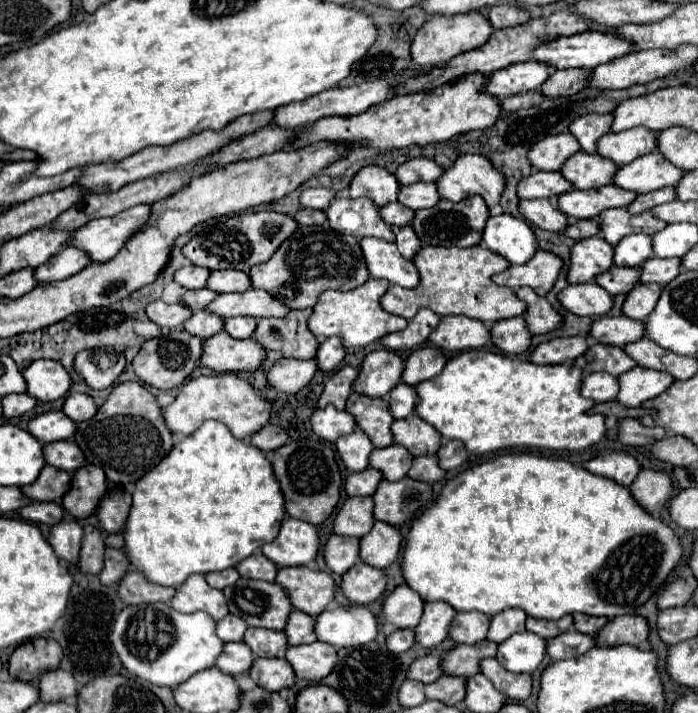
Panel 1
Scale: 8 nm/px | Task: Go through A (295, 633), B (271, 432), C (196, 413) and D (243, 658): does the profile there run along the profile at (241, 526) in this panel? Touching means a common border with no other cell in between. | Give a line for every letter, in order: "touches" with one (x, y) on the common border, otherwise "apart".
A: apart
B: touches (256, 447)
C: touches (218, 421)
D: apart

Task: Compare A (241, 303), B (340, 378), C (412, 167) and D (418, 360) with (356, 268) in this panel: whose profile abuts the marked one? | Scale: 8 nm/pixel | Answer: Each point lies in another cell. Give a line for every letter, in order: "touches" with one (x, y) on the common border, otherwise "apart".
A: touches (272, 295)
B: apart
C: apart
D: apart

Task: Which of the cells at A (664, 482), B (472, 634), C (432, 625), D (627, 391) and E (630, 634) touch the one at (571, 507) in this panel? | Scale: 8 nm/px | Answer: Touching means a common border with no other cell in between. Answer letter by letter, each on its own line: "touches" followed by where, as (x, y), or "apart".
A: touches (640, 503)
B: touches (476, 611)
C: touches (445, 602)
D: apart
E: touches (622, 615)

